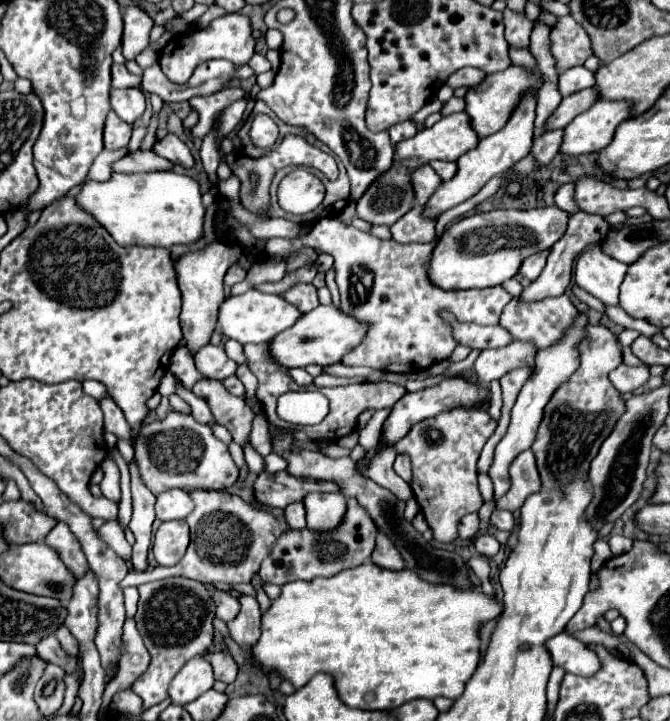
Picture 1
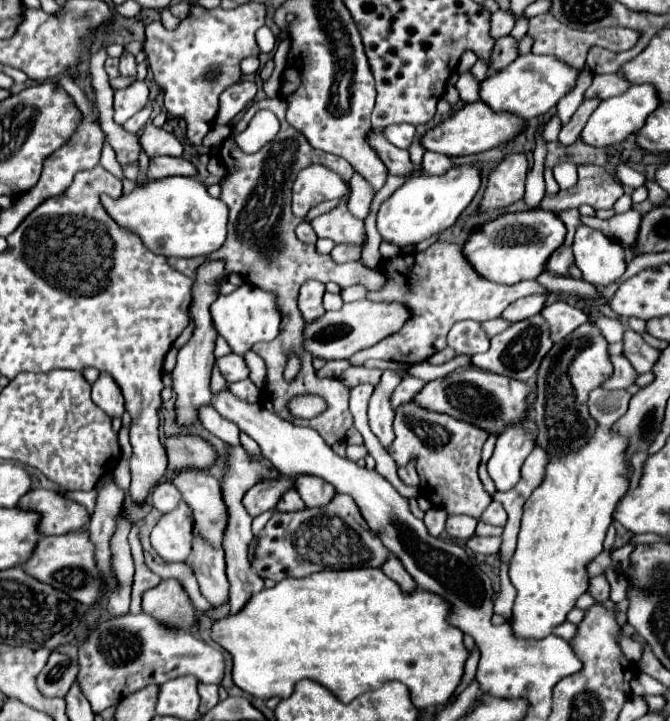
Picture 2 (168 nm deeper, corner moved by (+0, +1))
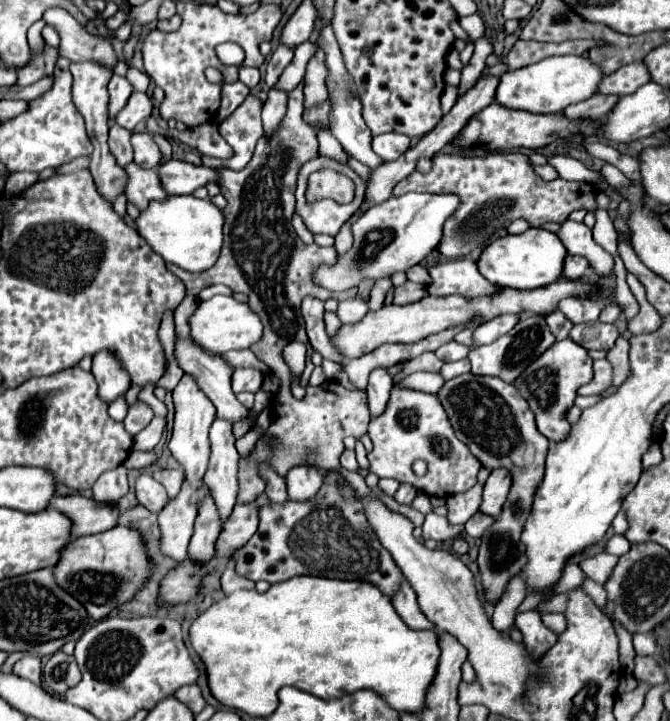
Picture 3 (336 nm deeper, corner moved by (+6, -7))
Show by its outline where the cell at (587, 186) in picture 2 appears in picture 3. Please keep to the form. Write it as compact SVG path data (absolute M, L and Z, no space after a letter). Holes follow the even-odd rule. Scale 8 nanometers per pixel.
M489 151L485 155L463 153L439 153L433 157L429 173L413 171L407 179L393 189L395 197L409 191L419 193L453 193L459 197L459 207L443 225L443 237L437 251L447 259L465 257L471 251L487 245L493 233L503 231L515 219L525 219L531 227L541 227L547 221L563 223L571 211L587 209L595 211L597 189L591 183L573 183L565 179L543 181L529 165L529 157L523 153Z

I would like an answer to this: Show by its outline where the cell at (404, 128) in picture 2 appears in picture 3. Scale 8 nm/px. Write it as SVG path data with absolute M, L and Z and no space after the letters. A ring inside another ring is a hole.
M385 133L373 137L373 151L383 159L383 161L395 161L399 159L411 145L411 139L401 135L401 133Z

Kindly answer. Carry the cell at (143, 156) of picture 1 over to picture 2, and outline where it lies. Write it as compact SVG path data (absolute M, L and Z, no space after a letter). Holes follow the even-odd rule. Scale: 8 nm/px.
M153 157L149 159L149 169L147 169L149 179L161 179L167 175L195 177L195 173L197 169L183 157Z

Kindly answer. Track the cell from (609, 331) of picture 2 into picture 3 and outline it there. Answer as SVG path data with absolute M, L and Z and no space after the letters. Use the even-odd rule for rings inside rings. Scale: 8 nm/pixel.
M593 321L593 323L581 323L573 325L569 331L569 337L579 343L585 349L611 349L619 337L619 331L615 325L603 323L603 321Z

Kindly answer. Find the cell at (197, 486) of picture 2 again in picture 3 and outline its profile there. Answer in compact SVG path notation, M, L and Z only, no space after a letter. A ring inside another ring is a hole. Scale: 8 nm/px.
M157 469L157 471L153 471L153 477L165 487L169 497L175 497L181 483L183 483L183 471L181 469Z

